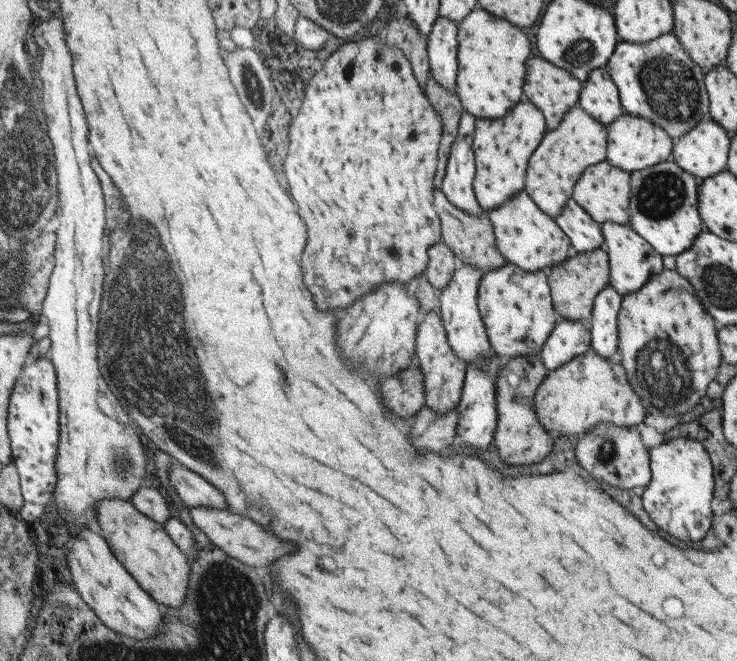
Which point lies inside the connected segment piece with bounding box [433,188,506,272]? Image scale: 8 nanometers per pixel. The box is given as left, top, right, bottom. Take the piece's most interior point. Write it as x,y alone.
471,237

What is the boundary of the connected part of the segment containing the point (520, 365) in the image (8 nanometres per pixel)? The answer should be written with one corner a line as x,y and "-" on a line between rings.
538,354
516,356
504,363
496,384
496,411
498,424
494,432
494,444
499,456
508,464
534,464
553,449
555,438
538,421
534,411
534,396
549,370
544,367

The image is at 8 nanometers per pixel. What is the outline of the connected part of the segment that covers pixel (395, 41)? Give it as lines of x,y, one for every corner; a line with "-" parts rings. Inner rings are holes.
408,14
394,18
387,26
386,41
388,46
402,49
402,54
412,65
412,71
418,81
418,85
425,91
426,83
431,77
429,67
429,56
427,53
427,38
422,35
422,31
414,25
414,21

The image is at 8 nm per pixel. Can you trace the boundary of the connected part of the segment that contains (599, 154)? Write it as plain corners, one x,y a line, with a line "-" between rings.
574,105
564,115
556,130
550,130
538,150
528,162
524,190
544,213
556,218
572,197
574,185
586,168
598,164
607,155
607,125
586,113
580,105

